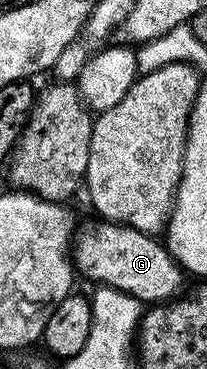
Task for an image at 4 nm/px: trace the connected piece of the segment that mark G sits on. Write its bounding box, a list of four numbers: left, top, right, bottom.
[74,222,186,306]

